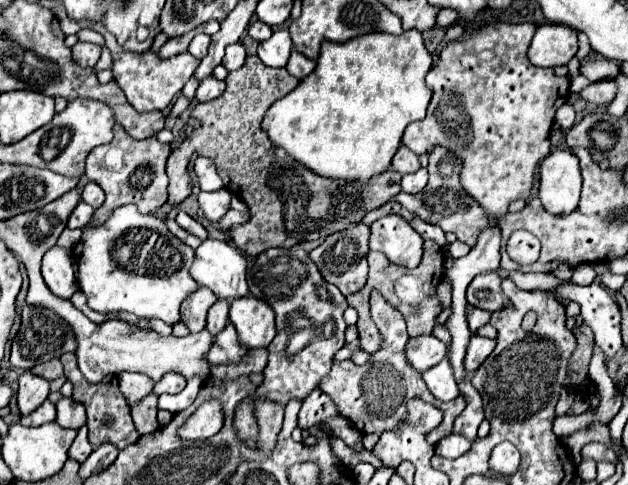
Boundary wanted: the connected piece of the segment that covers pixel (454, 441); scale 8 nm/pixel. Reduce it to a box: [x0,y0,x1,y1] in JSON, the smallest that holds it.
[434,434,470,459]

